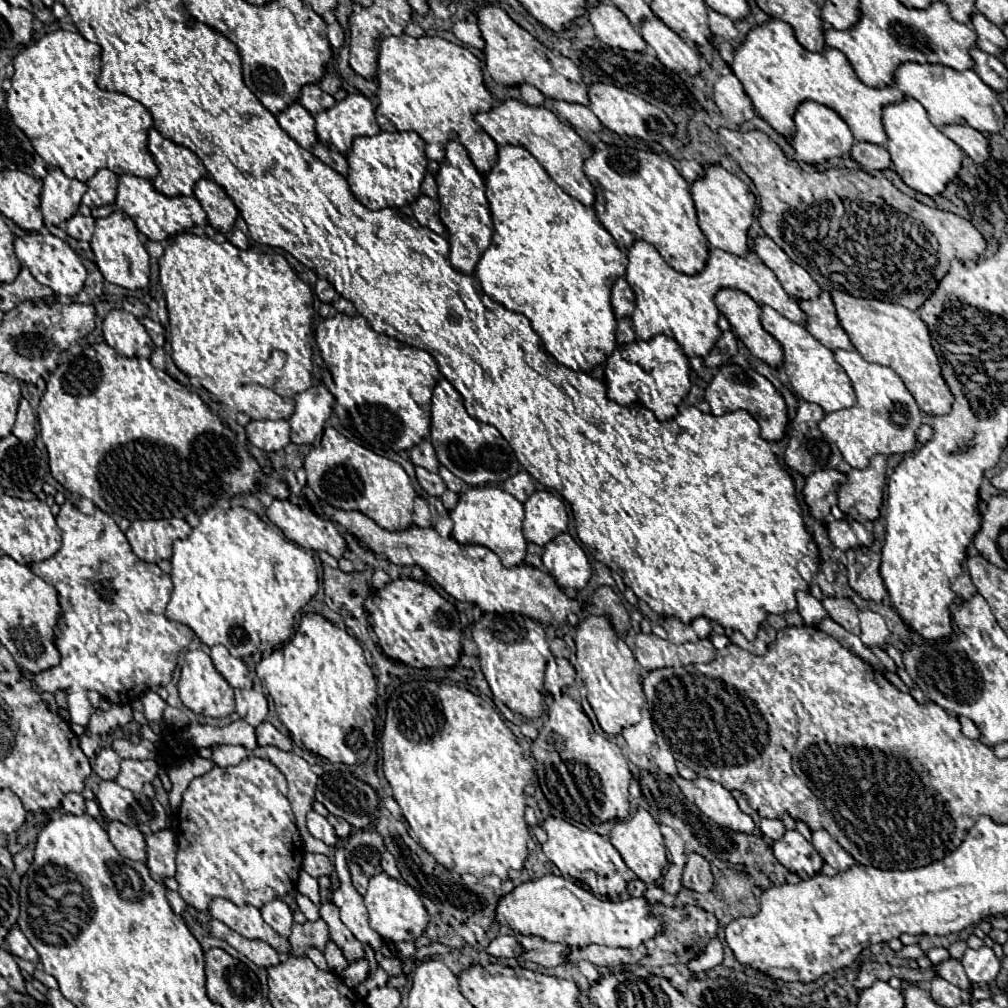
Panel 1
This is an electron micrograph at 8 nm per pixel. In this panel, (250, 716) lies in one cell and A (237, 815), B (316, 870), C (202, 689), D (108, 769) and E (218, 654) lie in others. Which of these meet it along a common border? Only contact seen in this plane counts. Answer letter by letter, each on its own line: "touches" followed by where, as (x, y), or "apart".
A: apart
B: apart
C: touches (234, 701)
D: apart
E: touches (243, 688)

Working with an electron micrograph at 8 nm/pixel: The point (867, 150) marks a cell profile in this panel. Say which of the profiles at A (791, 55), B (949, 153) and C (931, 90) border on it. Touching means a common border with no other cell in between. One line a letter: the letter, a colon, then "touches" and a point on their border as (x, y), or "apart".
A: touches (871, 143)
B: touches (890, 157)
C: apart

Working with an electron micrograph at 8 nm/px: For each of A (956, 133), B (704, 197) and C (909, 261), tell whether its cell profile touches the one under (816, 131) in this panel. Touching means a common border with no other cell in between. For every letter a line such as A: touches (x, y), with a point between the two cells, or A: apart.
A: apart
B: apart
C: touches (800, 163)

